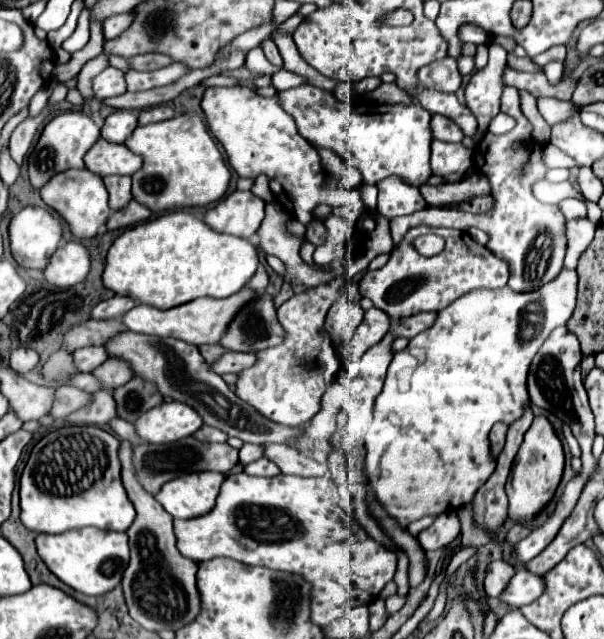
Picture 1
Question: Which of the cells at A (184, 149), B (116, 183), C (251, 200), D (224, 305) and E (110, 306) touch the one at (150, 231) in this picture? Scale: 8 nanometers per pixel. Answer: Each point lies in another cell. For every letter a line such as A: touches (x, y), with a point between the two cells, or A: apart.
A: touches (174, 210)
B: apart
C: touches (224, 232)
D: touches (190, 301)
E: touches (129, 296)

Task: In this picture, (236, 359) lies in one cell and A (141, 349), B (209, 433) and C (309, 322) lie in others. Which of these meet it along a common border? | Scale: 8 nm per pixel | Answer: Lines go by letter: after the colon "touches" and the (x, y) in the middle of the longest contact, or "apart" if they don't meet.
A: touches (214, 371)
B: apart
C: touches (250, 366)

